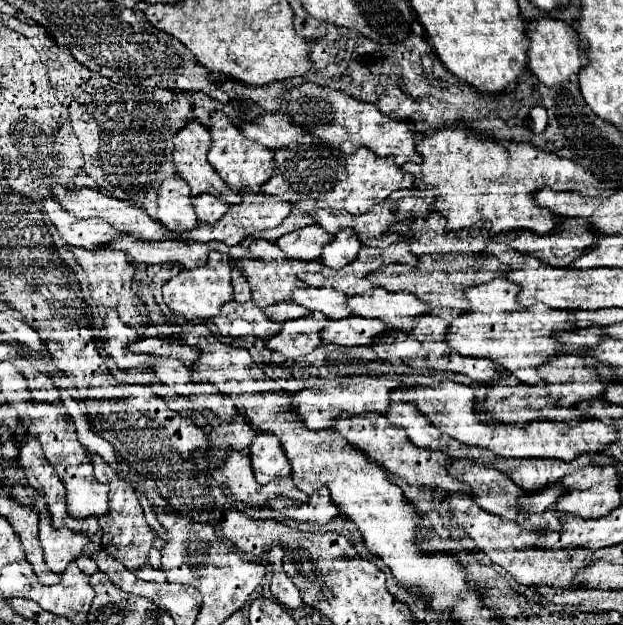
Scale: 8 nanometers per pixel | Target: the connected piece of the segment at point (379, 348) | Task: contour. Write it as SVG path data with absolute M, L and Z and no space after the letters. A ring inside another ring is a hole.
M421 315L413 318L415 328L409 334L398 333L397 335L384 335L376 337L374 343L370 345L374 353L378 355L380 361L394 363L394 365L406 364L416 369L430 369L432 371L451 371L452 373L462 373L472 377L478 383L490 383L500 377L504 371L500 365L492 363L490 359L478 359L478 357L462 357L456 351L450 351L449 347L438 338L443 338L450 327L450 321L439 315Z

